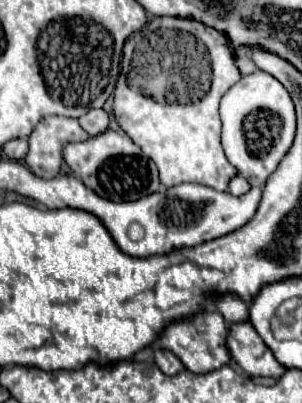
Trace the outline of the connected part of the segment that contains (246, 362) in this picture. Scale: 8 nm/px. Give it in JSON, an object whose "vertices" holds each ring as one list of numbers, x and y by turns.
{"vertices":[[234,322,226,336,226,348,234,364,238,364,248,376,272,376,278,378,284,366,276,362,272,350,262,342,250,322]]}

